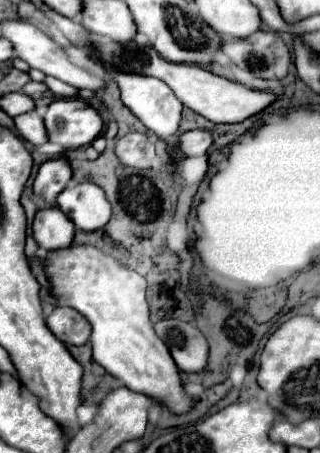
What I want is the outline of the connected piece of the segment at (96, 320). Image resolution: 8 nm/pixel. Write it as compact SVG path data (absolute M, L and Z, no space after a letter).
M81 245L49 253L47 277L53 285L53 295L67 297L67 305L91 323L89 341L93 345L93 359L109 375L123 381L125 387L149 395L149 399L165 405L173 415L185 415L193 409L195 401L187 395L173 357L153 331L145 299L147 283L139 273L123 267L101 249Z

